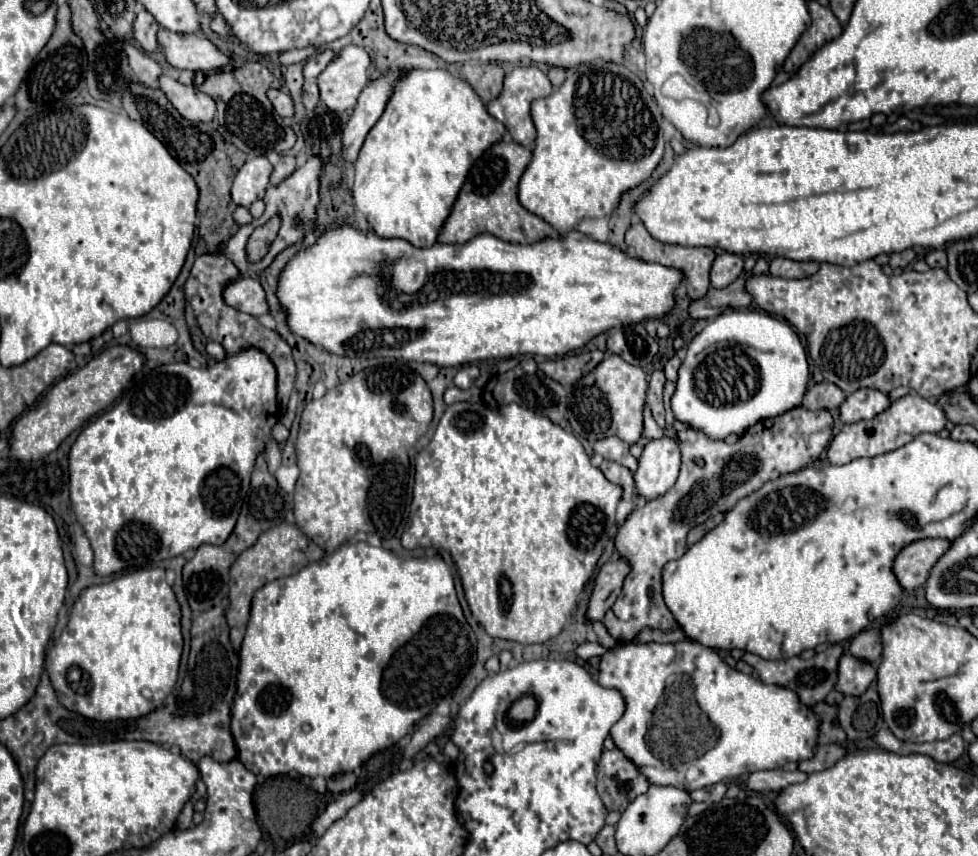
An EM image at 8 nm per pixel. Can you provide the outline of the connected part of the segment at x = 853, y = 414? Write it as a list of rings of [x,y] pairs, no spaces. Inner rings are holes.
[[[859,389],[843,401],[843,405],[839,407],[839,417],[845,423],[873,419],[875,415],[883,413],[889,405],[891,399],[887,393],[881,393],[879,389]]]

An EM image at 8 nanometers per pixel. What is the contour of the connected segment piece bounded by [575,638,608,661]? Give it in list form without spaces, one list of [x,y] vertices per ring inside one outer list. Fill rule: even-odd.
[[[588,639],[584,644],[579,645],[575,651],[576,655],[584,661],[594,657],[602,656],[608,649],[600,645],[595,639]]]

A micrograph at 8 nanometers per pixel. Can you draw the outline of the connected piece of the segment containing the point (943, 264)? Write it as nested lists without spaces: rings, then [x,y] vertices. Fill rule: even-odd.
[[[935,249],[935,251],[929,251],[927,257],[925,257],[927,265],[929,267],[939,267],[939,269],[947,269],[947,253],[943,249]]]

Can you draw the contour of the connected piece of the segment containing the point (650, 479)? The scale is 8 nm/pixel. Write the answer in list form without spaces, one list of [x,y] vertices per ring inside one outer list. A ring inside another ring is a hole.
[[[661,437],[649,441],[635,471],[637,493],[645,499],[655,499],[677,481],[681,467],[681,449],[675,437]]]

